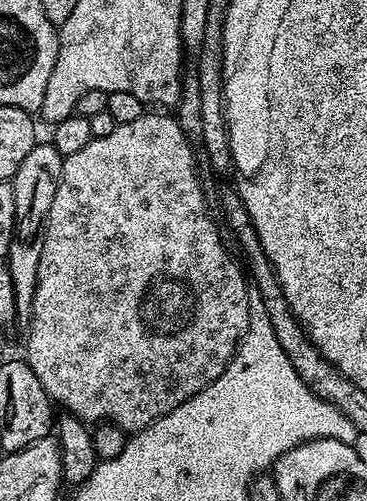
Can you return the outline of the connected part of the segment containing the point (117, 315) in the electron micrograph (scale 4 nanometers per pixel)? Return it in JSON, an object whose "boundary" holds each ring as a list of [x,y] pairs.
{"boundary":[[[146,111],[139,119],[117,125],[111,135],[93,138],[87,143],[87,147],[62,160],[59,187],[55,187],[55,199],[51,202],[51,211],[45,220],[43,255],[39,255],[39,283],[35,287],[33,315],[27,322],[29,342],[26,343],[23,353],[24,360],[29,362],[31,371],[35,371],[39,383],[43,383],[49,400],[60,408],[62,405],[66,414],[86,423],[108,423],[129,435],[175,411],[179,403],[191,399],[199,391],[203,391],[203,387],[219,379],[219,375],[223,375],[227,363],[232,359],[241,336],[247,331],[249,322],[251,285],[247,280],[246,270],[221,242],[221,233],[209,214],[205,189],[197,178],[194,142],[187,139],[176,116],[169,114],[168,117],[165,113],[168,112]]]}

